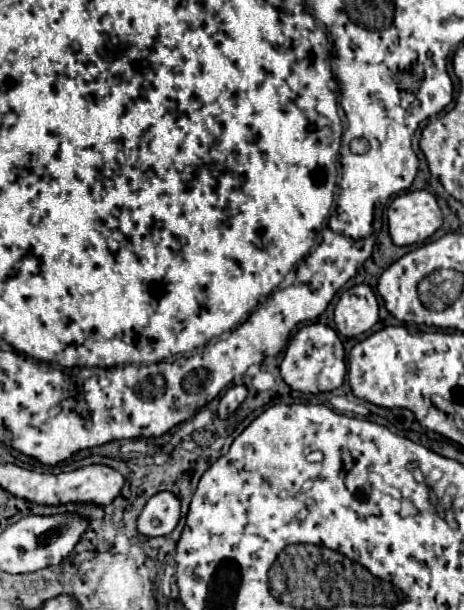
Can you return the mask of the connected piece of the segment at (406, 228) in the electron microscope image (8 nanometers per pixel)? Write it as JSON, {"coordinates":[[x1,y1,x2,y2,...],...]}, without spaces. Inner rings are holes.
{"coordinates":[[417,190,397,196,387,208,387,220,393,244,409,246,431,238,441,226,443,214,431,192]]}

